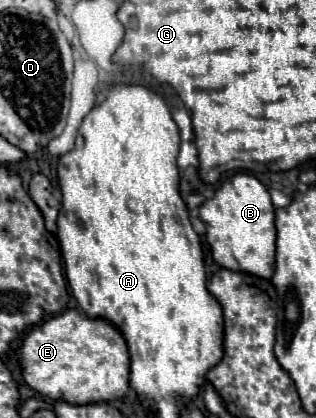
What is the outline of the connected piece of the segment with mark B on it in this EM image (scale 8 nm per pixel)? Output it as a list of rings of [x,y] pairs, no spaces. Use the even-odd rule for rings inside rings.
[[[236,173],[224,181],[216,195],[200,207],[200,219],[206,223],[206,239],[218,265],[230,271],[242,271],[262,279],[272,279],[276,257],[274,205],[268,189],[248,173]]]

